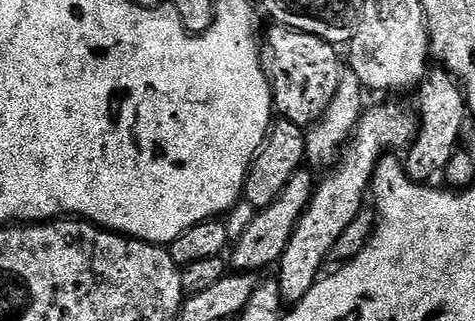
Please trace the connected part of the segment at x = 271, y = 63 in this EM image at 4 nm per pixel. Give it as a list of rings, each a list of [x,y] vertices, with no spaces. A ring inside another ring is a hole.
[[[271,25],[268,31],[266,28],[265,42],[261,47],[263,69],[271,81],[274,110],[282,118],[304,129],[322,118],[333,97],[337,97],[337,85],[341,85],[345,70],[344,60],[342,63],[335,51],[338,51],[336,44],[313,37],[313,33],[301,33],[292,27],[278,25]]]

